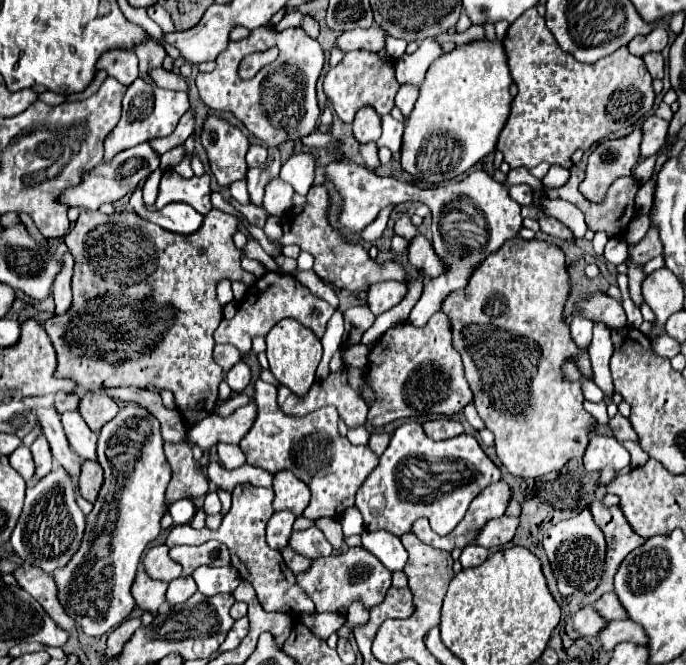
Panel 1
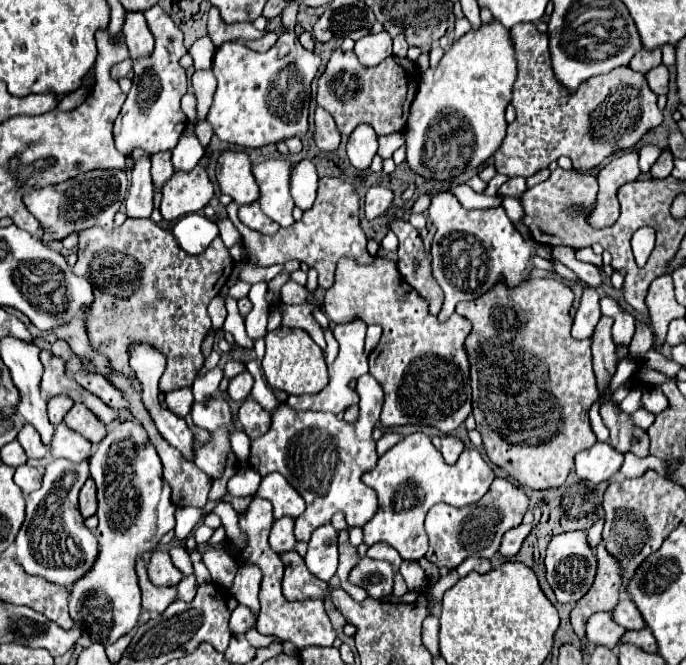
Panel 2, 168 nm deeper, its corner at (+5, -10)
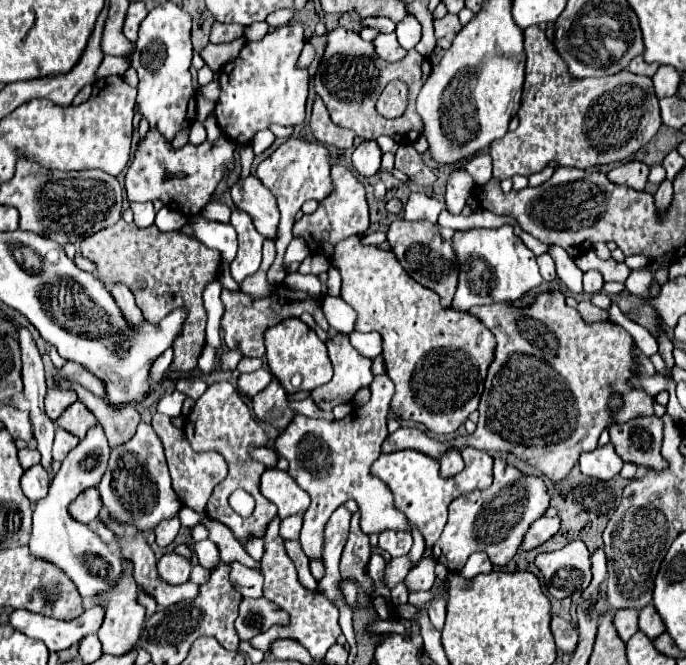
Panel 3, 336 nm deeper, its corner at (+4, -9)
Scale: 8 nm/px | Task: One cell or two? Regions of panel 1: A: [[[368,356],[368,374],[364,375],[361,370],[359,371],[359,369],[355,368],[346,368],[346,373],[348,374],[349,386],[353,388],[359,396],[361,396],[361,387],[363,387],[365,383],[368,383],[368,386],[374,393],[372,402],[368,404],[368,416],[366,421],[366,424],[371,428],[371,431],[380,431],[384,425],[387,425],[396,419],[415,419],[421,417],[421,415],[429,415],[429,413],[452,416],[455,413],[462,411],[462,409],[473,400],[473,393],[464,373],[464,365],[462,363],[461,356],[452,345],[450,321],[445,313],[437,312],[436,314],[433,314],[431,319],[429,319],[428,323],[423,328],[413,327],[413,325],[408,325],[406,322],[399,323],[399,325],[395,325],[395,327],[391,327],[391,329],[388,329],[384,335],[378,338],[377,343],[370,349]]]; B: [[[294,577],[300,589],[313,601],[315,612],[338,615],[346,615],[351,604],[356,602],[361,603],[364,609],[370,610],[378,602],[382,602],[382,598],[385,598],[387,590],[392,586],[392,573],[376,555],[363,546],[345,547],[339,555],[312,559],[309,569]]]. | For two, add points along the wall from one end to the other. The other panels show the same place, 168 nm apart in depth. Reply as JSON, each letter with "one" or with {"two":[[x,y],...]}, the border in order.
{"A":"one","B":"one"}

